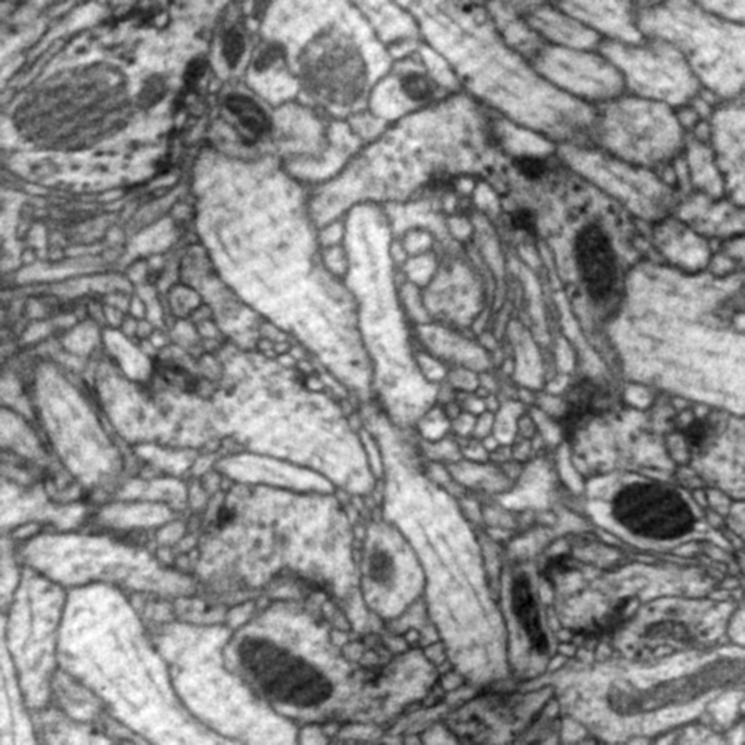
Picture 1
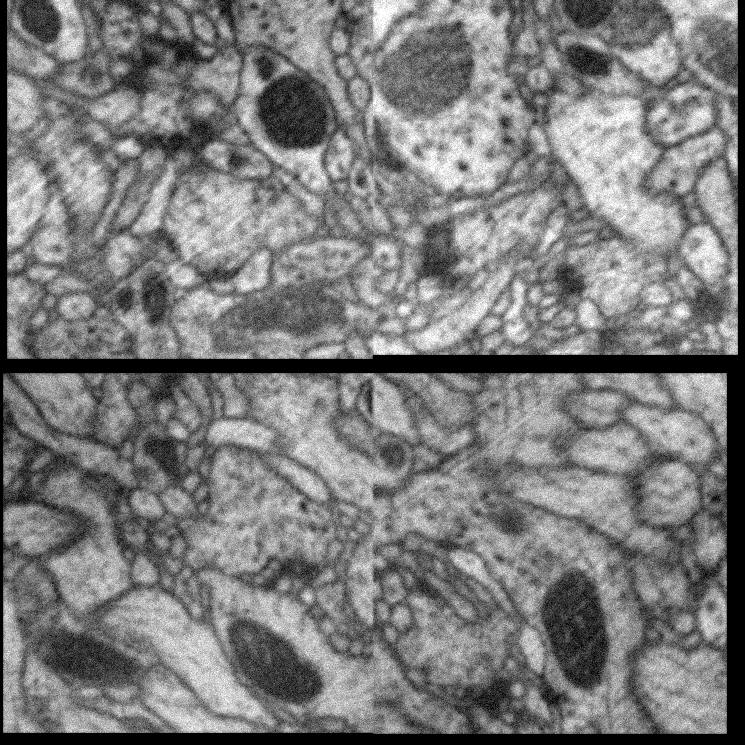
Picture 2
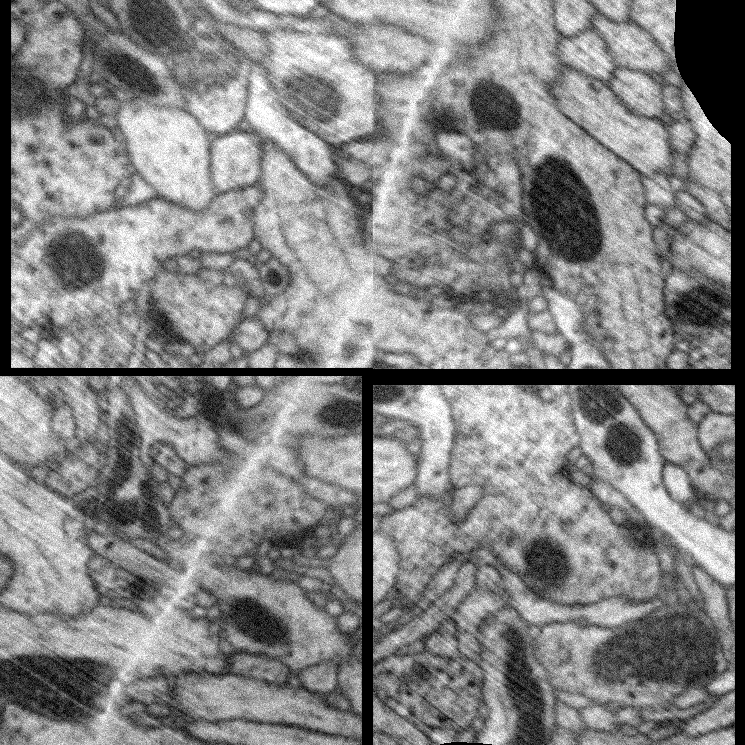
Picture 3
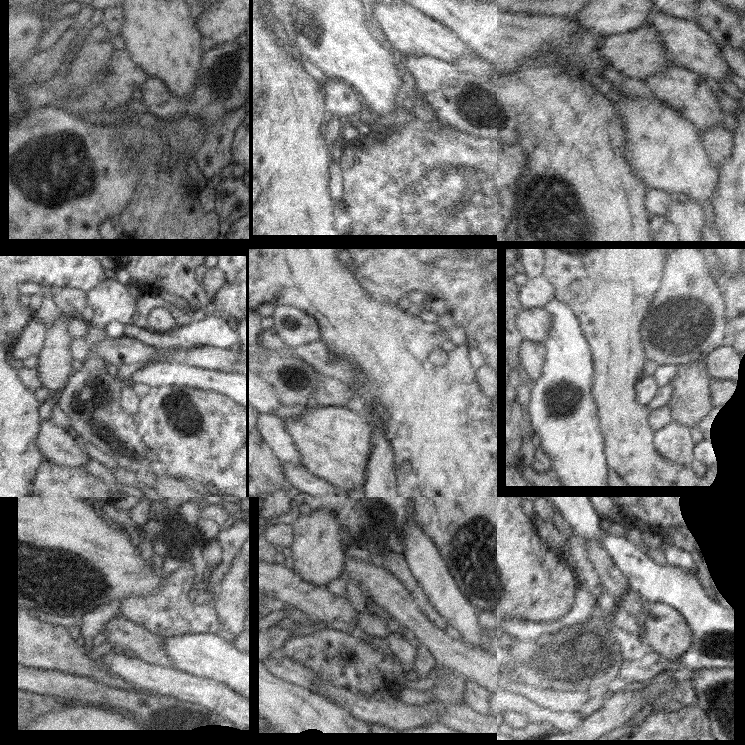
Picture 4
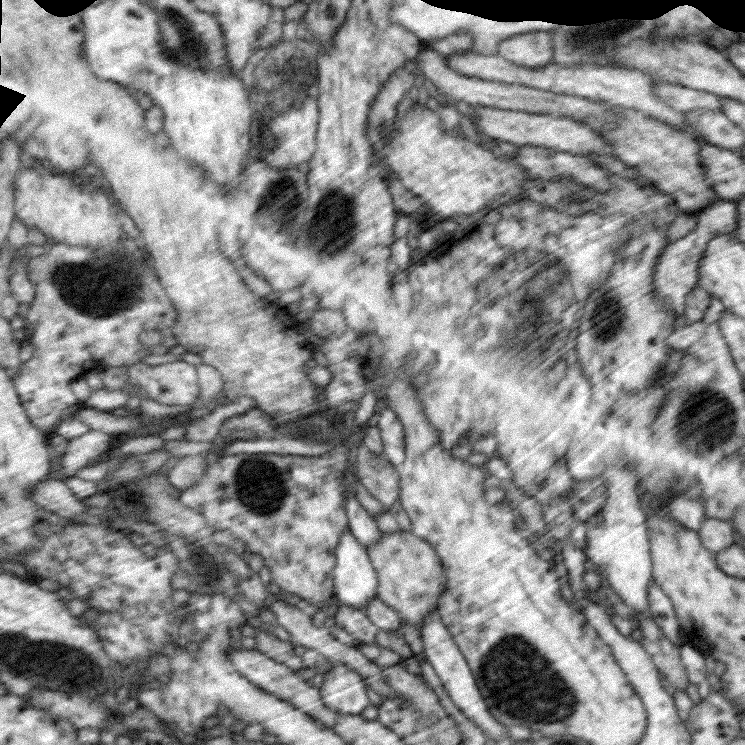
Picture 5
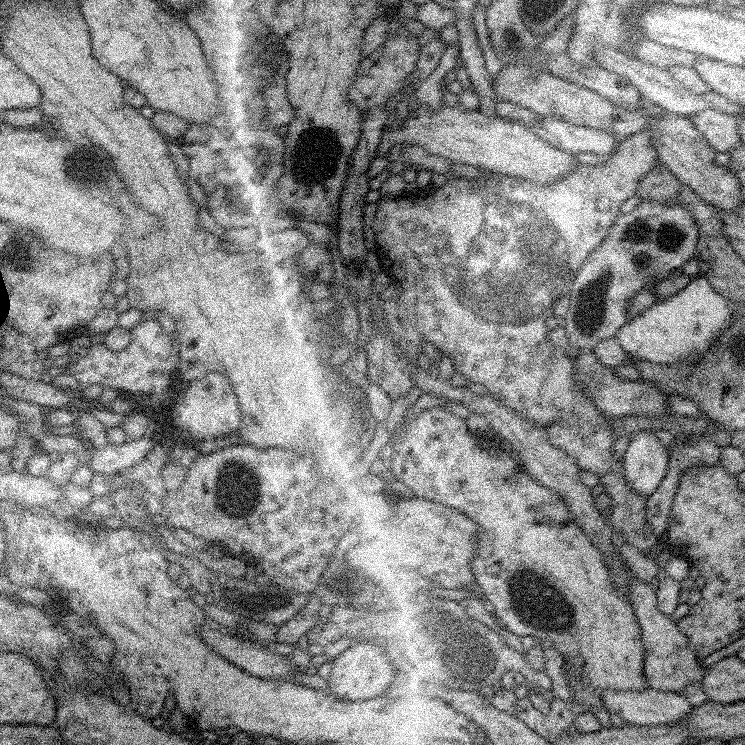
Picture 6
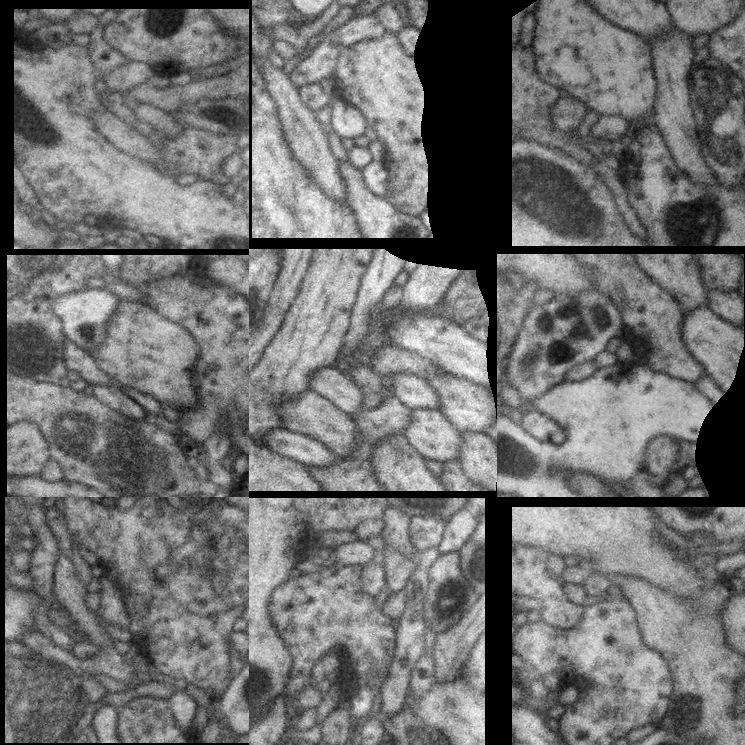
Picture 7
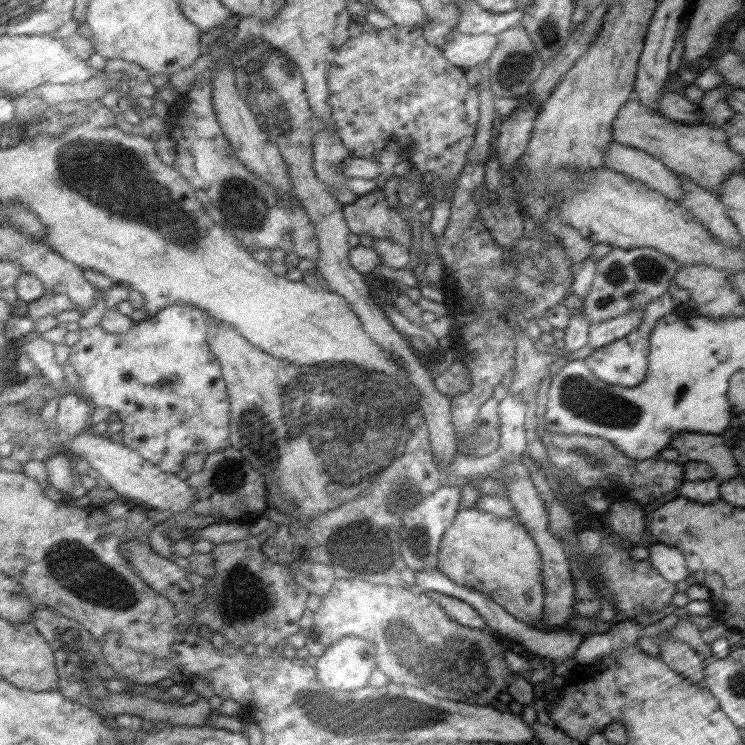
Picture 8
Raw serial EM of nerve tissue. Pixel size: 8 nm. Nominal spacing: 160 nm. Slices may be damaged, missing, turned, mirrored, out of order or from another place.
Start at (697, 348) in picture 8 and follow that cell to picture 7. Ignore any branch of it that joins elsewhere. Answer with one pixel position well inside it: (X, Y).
(607, 420)

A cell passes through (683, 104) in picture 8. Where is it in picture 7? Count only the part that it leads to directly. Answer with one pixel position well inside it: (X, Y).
(330, 382)

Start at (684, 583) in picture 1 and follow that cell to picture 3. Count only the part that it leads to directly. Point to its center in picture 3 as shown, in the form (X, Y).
(522, 448)

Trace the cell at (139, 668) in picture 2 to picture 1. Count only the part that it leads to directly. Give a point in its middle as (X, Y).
(223, 702)

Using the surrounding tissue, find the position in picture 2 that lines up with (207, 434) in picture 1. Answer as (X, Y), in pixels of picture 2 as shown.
(200, 422)

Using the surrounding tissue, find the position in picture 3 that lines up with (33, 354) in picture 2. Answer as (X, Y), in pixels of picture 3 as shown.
(387, 693)

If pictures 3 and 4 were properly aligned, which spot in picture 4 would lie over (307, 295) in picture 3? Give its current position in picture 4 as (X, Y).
(276, 225)

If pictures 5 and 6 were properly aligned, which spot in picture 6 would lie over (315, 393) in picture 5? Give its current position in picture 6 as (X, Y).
(279, 352)

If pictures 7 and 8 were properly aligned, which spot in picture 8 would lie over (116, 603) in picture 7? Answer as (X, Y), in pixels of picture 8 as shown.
(430, 316)

